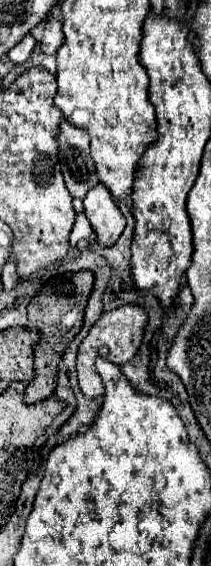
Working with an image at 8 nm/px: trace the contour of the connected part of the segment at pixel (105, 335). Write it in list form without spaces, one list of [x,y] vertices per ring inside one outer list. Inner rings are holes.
[[[121,305],[113,311],[105,311],[101,315],[101,321],[97,321],[93,325],[93,329],[89,331],[89,335],[83,339],[79,353],[77,353],[77,373],[79,373],[79,387],[85,393],[87,399],[97,399],[105,395],[105,387],[103,381],[95,369],[95,359],[103,357],[115,365],[125,365],[127,361],[131,361],[135,357],[135,353],[139,351],[141,339],[143,339],[143,331],[147,325],[147,313],[137,307],[137,305]]]

